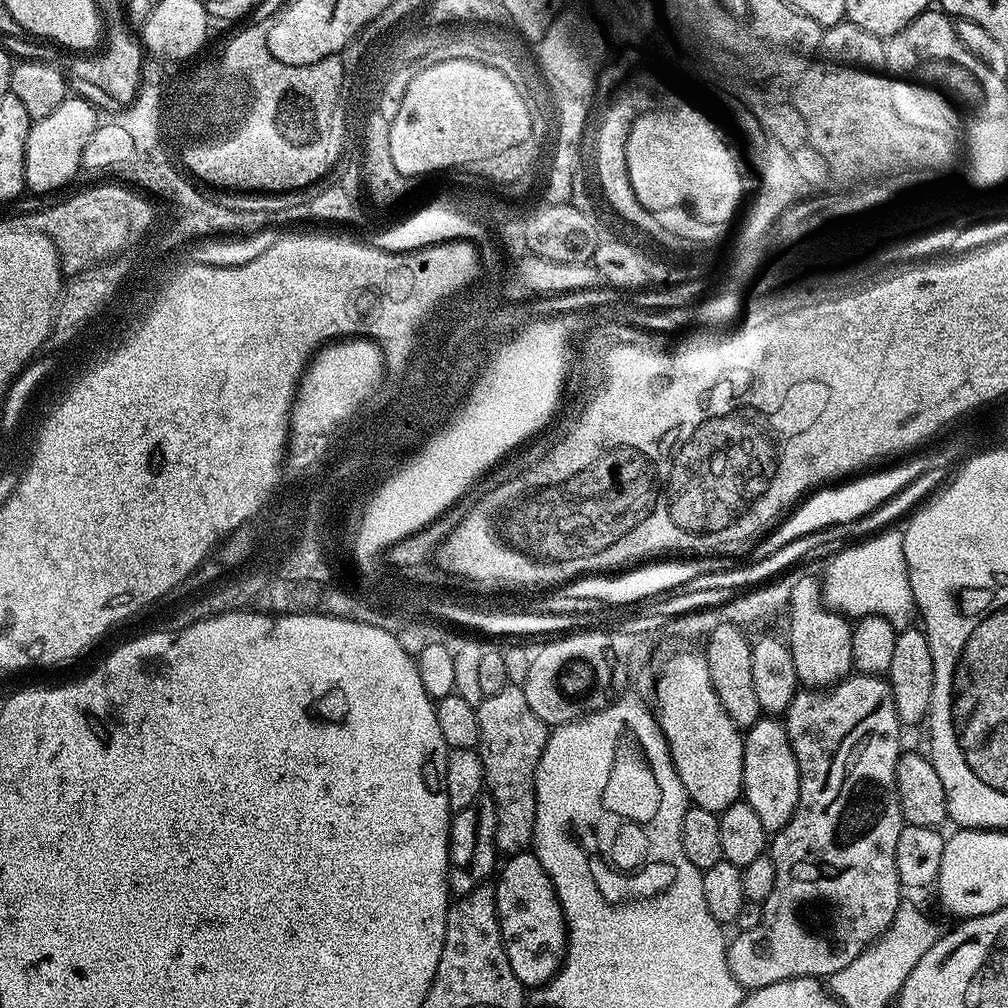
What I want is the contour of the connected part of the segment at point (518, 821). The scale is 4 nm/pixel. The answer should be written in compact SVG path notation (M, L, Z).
M509 686L498 690L498 694L490 694L480 701L476 713L478 714L478 726L480 727L480 742L478 751L482 762L484 763L484 782L487 791L490 793L494 803L496 803L496 846L501 853L515 854L518 852L526 852L532 848L532 835L534 834L534 822L536 821L536 771L538 770L538 762L542 758L542 754L548 745L548 737L550 735L549 725L542 722L542 718L538 718L538 714L534 714L534 710L530 710L530 702L526 702L526 694L523 687Z

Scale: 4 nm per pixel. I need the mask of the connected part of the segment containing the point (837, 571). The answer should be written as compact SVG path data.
M899 527L881 530L867 540L837 552L828 566L828 573L822 576L822 591L827 607L849 618L882 616L900 630L913 623L912 615L915 617L918 609L908 577L904 534Z

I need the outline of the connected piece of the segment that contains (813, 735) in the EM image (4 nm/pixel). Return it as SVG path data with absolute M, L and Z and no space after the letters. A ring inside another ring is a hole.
M849 674L830 688L823 690L797 691L792 705L786 713L788 725L788 737L792 743L792 749L798 762L800 771L800 797L798 806L790 818L790 822L781 832L775 833L770 840L770 855L776 861L776 881L770 898L764 901L764 917L754 930L740 932L737 940L734 939L728 946L728 965L730 972L740 987L745 990L765 988L774 982L782 982L790 978L802 978L803 976L815 976L827 978L833 976L838 970L850 966L858 954L862 954L867 948L879 940L880 936L894 922L894 916L898 914L902 899L902 885L898 878L898 834L904 829L904 815L900 805L900 790L896 784L896 768L902 755L900 748L900 731L902 725L896 707L894 706L894 694L884 676L868 676L865 674Z

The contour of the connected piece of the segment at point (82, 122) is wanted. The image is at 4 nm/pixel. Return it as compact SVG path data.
M75 94L64 97L46 118L33 120L26 138L24 154L24 182L27 191L52 192L60 188L76 171L81 171L81 160L86 142L98 127L98 108L89 100Z

